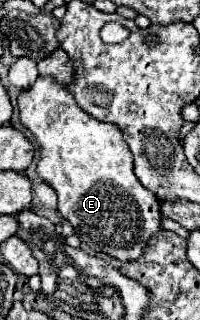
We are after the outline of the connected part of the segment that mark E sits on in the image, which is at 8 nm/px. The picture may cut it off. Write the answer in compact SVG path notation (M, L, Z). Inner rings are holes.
M38 76L38 80L20 92L18 96L20 120L34 134L40 144L40 162L36 166L38 176L48 182L58 194L58 212L74 226L76 236L94 252L104 252L108 256L118 258L120 262L130 262L140 258L146 242L160 232L160 204L158 198L144 188L134 176L132 154L128 144L124 142L116 124L100 122L86 114L70 94L64 84L54 82L54 78Z

